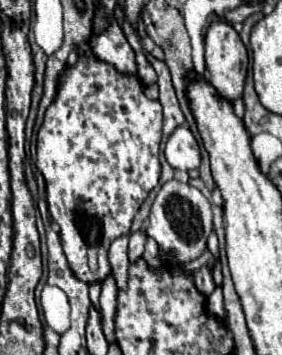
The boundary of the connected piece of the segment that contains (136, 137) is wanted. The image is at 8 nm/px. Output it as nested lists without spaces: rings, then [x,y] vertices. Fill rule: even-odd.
[[[82,55],[74,67],[66,69],[60,77],[60,85],[58,85],[58,95],[52,101],[52,105],[46,109],[46,117],[44,123],[38,131],[38,159],[36,159],[36,167],[42,171],[44,179],[46,179],[46,201],[48,201],[48,209],[52,219],[60,225],[60,241],[64,247],[64,255],[68,259],[68,265],[74,273],[74,277],[78,277],[80,281],[92,285],[92,283],[100,283],[106,279],[106,275],[110,273],[110,261],[108,261],[108,247],[110,243],[120,237],[120,235],[128,235],[130,233],[130,223],[134,219],[134,215],[138,213],[138,207],[144,203],[144,199],[148,197],[148,193],[158,185],[158,177],[160,177],[160,161],[158,161],[158,147],[160,147],[160,139],[162,139],[162,105],[158,101],[152,101],[144,95],[142,85],[138,83],[138,79],[130,79],[128,75],[118,75],[118,71],[114,71],[114,67],[110,67],[108,63],[98,63],[92,55]],[[88,249],[96,249],[98,255],[98,271],[92,273],[88,267]]]

